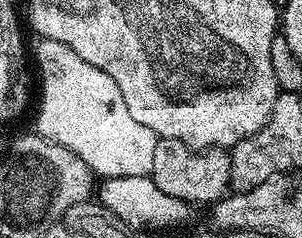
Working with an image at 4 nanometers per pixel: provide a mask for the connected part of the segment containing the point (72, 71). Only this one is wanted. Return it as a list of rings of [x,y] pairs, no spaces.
[[[45,39],[37,43],[38,69],[42,72],[42,106],[38,109],[37,132],[47,141],[54,141],[80,155],[80,159],[84,159],[99,178],[149,175],[158,137],[151,129],[144,127],[144,123],[136,123],[136,119],[132,119],[128,106],[124,104],[124,95],[120,95],[120,87],[116,87],[116,83],[112,83],[100,67],[84,63],[72,47]]]

